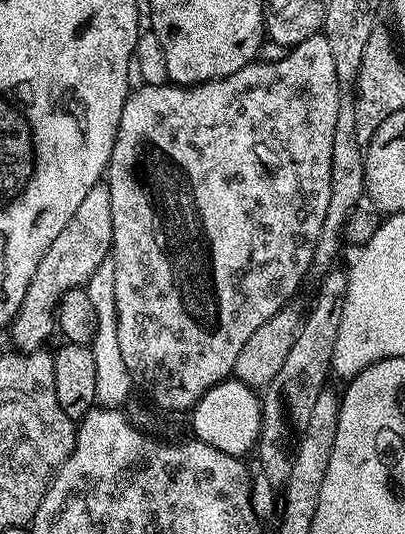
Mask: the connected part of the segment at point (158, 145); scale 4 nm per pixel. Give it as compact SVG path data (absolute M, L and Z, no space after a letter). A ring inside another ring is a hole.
M315 34L308 37L304 42L295 44L279 60L270 60L267 64L255 62L245 64L236 74L228 74L219 80L209 80L207 84L196 84L183 86L173 82L162 85L150 85L143 83L131 91L130 97L124 102L124 110L120 114L120 126L116 134L116 142L112 146L112 158L108 169L108 187L112 198L112 259L114 262L114 273L116 274L116 314L118 315L118 341L120 342L120 354L124 354L124 366L128 370L131 381L138 384L159 404L170 412L182 412L193 409L209 388L216 386L222 380L227 379L233 373L236 366L236 358L240 358L240 350L244 350L244 342L268 322L268 318L275 316L282 308L291 303L290 300L298 292L306 272L311 271L314 263L314 251L316 242L320 238L320 230L324 226L324 218L328 210L328 198L332 194L332 138L336 134L336 118L338 117L338 102L340 89L336 78L336 62L332 59L332 50L328 46L328 38L325 34Z

